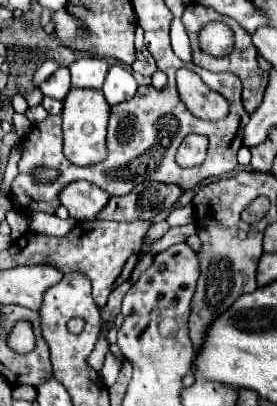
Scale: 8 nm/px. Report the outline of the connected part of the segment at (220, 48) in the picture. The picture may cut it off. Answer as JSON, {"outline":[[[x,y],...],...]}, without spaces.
{"outline":[[[214,22],[214,24],[206,24],[202,28],[200,46],[204,52],[208,52],[212,56],[226,56],[234,46],[234,38],[232,38],[232,32],[228,30],[228,26]]]}

